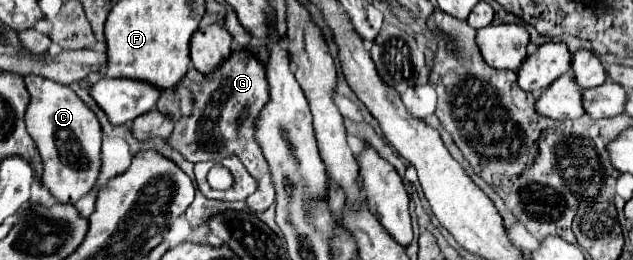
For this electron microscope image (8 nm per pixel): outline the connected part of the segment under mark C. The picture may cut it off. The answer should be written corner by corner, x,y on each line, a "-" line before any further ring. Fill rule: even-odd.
28,75
24,81
30,93
30,105
26,109
26,129
34,139
44,163
42,183
50,189
56,201
76,203
80,197
92,191
100,175
100,123
92,109
88,109
68,85
40,75

